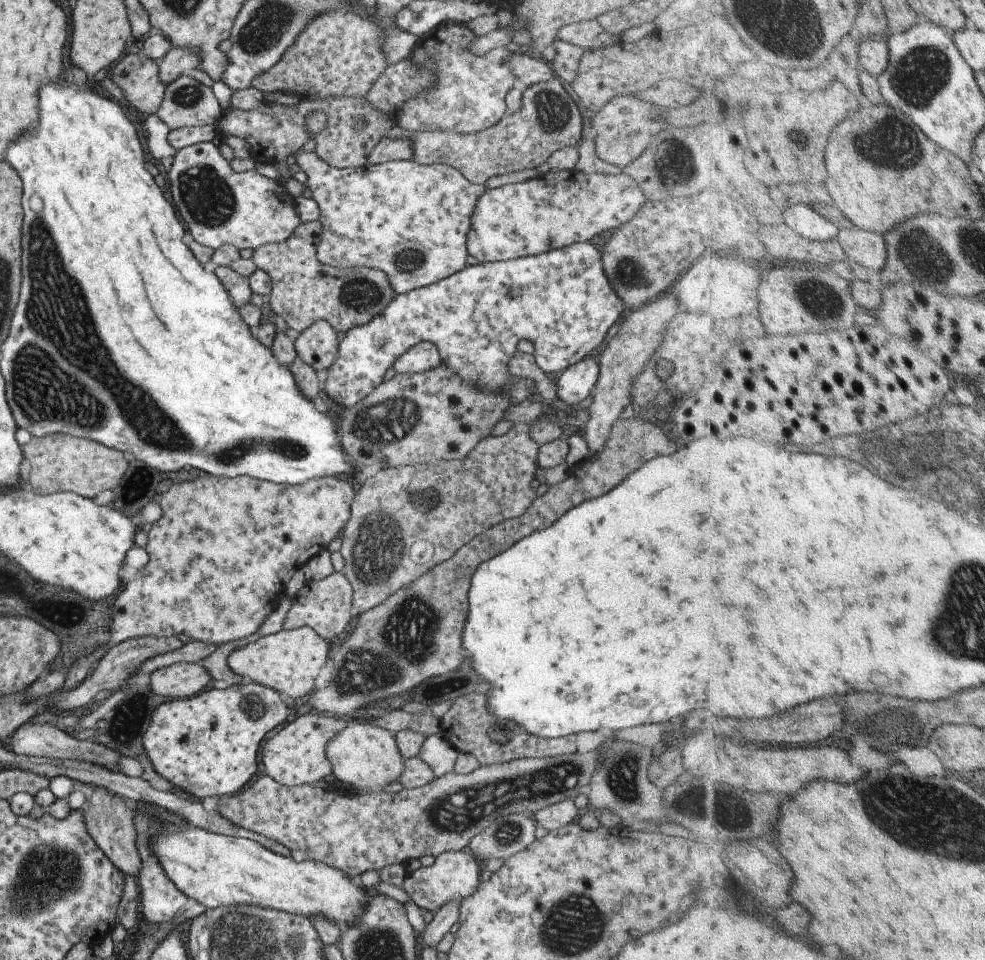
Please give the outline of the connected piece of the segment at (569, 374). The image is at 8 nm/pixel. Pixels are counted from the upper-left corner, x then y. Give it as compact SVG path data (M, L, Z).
M588 356L569 365L560 372L559 378L554 377L557 398L567 407L584 402L593 390L597 375L598 366Z

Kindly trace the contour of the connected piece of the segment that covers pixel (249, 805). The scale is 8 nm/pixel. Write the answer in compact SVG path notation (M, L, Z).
M596 749L590 752L585 752L583 754L566 753L565 755L559 755L554 757L543 757L543 758L523 758L523 759L513 759L506 763L496 764L496 765L485 765L478 767L466 775L455 774L455 771L448 772L447 774L441 775L440 777L435 777L430 780L427 784L420 787L415 787L412 789L402 789L396 793L390 793L385 791L379 791L377 793L365 793L364 795L354 794L352 796L341 795L339 792L329 792L329 790L322 790L321 788L312 788L308 784L295 785L292 787L286 787L275 782L269 776L261 776L256 782L251 784L251 787L241 789L238 793L232 795L221 795L217 802L216 809L219 811L222 817L229 820L230 823L240 826L245 830L254 832L259 836L264 836L269 840L277 841L281 843L290 854L290 858L293 862L301 862L304 860L314 860L319 863L328 864L330 867L336 868L337 870L343 872L343 875L347 875L351 880L357 880L361 882L364 874L369 872L377 872L387 866L387 864L405 864L407 860L417 860L421 856L439 856L441 853L446 853L447 851L459 851L463 848L467 848L468 842L475 835L479 835L483 832L493 822L493 820L503 817L505 815L523 815L529 817L533 820L534 814L551 804L557 804L565 799L570 801L584 791L586 784L589 782L591 773L595 768L595 765L599 762L598 758L602 755L598 754L599 751Z

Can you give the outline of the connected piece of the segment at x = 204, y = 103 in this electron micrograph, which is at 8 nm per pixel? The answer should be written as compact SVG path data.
M181 75L165 86L156 115L173 130L215 125L220 110L211 88Z

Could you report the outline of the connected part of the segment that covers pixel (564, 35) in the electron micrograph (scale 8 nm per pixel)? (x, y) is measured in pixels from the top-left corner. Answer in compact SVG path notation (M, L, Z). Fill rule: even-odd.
M595 20L563 24L556 32L555 39L578 46L584 51L612 44L606 30Z

